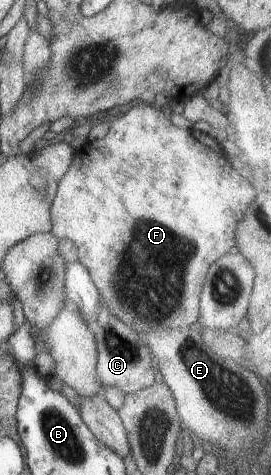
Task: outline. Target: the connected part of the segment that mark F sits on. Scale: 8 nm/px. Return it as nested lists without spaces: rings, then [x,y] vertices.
[[[135,102],[122,116],[118,116],[109,123],[110,128],[103,138],[88,140],[80,152],[73,152],[70,166],[58,180],[55,196],[50,206],[51,228],[49,233],[58,240],[68,239],[72,242],[77,250],[77,262],[86,268],[94,288],[98,290],[100,303],[104,302],[108,306],[108,312],[134,333],[144,334],[154,328],[194,327],[198,319],[198,298],[206,270],[218,256],[222,256],[224,252],[228,252],[234,246],[236,222],[242,218],[244,210],[254,200],[254,188],[246,180],[242,180],[230,168],[230,164],[226,164],[229,162],[228,155],[222,154],[223,146],[221,144],[216,146],[217,143],[212,142],[212,139],[202,132],[193,129],[182,130],[182,128],[173,126],[158,107]]]

